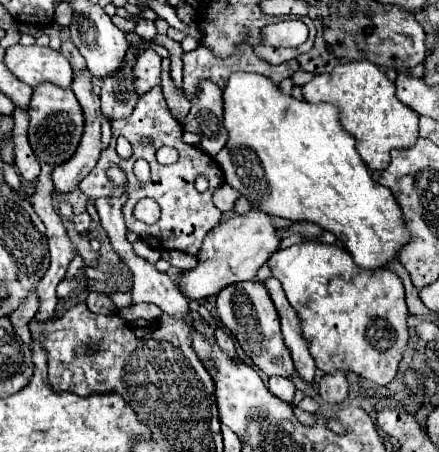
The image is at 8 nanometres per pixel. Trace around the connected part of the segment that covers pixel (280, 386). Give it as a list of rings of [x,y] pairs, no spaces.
[[[270,376],[268,388],[270,388],[270,392],[272,392],[274,396],[278,396],[278,398],[284,400],[284,402],[292,402],[294,392],[296,392],[294,382],[288,380],[288,378],[284,378],[284,376]]]

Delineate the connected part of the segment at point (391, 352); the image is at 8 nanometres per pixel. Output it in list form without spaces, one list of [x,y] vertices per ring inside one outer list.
[[[304,240],[300,244],[274,252],[268,258],[268,266],[272,270],[272,276],[280,280],[288,302],[298,312],[304,338],[310,344],[310,354],[322,372],[356,372],[376,386],[386,386],[394,380],[398,362],[408,342],[408,308],[404,302],[404,286],[396,272],[388,268],[362,270],[354,264],[352,256],[346,250],[314,240]]]

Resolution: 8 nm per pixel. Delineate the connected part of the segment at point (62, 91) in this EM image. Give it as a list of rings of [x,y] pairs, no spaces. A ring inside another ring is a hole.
[[[40,84],[34,88],[32,100],[30,100],[30,132],[28,140],[38,156],[40,162],[46,162],[50,166],[60,166],[76,154],[80,146],[80,138],[84,134],[84,114],[82,108],[70,88],[58,88],[56,84]]]

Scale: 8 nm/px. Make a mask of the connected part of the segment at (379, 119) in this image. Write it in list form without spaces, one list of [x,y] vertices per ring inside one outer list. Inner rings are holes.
[[[368,60],[342,64],[332,74],[318,74],[302,86],[302,92],[306,102],[328,102],[340,108],[342,126],[356,138],[356,150],[368,170],[384,170],[390,162],[392,148],[408,148],[418,138],[420,116],[396,98],[394,82],[380,66]]]

